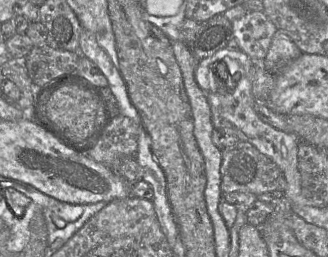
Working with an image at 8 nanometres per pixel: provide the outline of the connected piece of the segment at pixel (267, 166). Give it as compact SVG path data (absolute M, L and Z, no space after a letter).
M239 141L233 147L229 147L228 149L222 151L223 156L221 165L221 189L223 194L232 192L243 192L255 194L256 196L258 196L268 192L281 191L284 192L285 196L286 180L282 171L269 157L260 153L252 144Z

